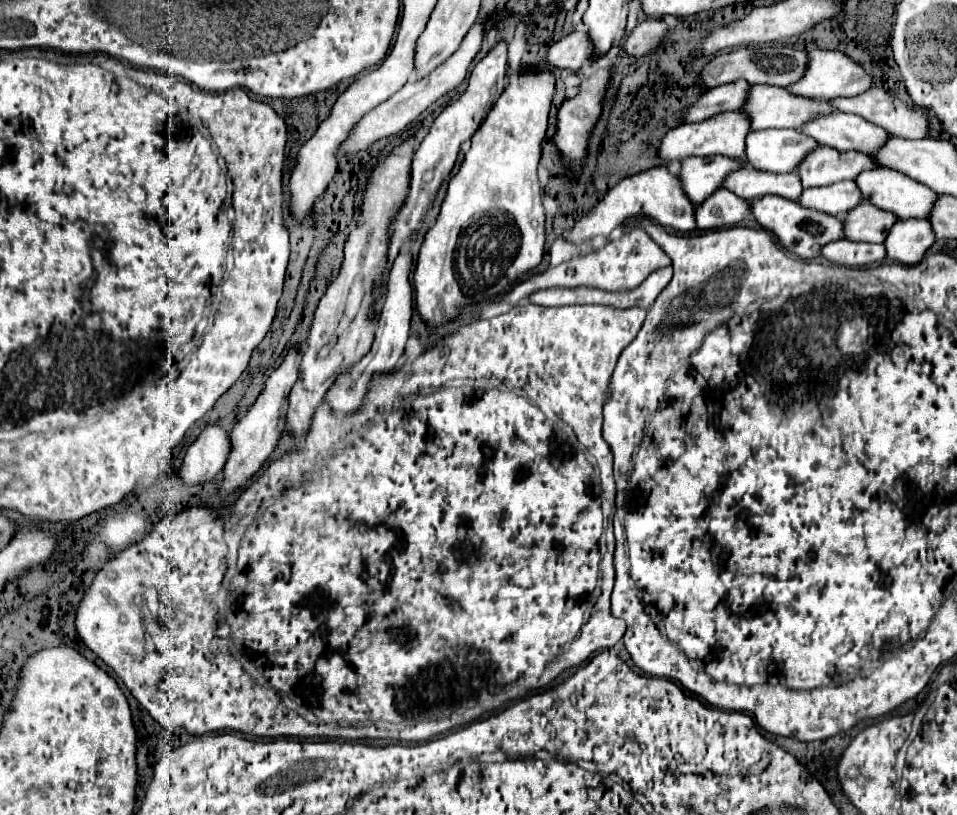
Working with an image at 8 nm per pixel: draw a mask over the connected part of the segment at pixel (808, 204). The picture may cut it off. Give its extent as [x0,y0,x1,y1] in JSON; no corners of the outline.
[797,180,861,218]

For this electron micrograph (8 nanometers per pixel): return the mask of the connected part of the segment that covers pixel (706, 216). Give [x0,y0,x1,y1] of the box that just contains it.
[695,188,749,230]

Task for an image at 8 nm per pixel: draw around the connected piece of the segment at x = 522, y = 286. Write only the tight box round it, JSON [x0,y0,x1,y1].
[507,228,671,304]

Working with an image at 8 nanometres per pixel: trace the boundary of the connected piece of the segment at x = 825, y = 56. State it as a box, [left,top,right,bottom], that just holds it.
[785,50,871,100]

